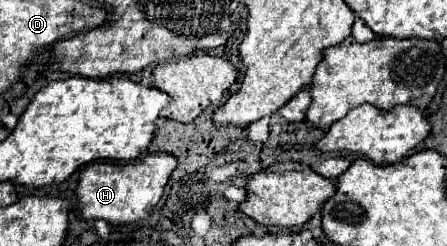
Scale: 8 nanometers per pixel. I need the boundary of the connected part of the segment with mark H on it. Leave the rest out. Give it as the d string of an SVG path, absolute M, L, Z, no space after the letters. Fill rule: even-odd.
M152 153L140 161L130 163L104 163L96 161L80 171L78 207L84 219L104 219L108 223L142 221L152 213L152 207L162 199L170 173L176 169L172 153Z

